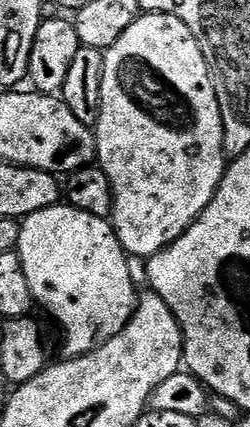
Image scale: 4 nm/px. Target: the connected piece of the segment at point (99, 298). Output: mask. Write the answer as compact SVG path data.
M67 202L43 208L23 217L20 225L20 247L22 270L26 270L26 282L30 282L33 301L40 304L60 323L64 331L65 357L85 356L101 348L114 334L122 334L126 322L136 309L138 287L132 281L130 257L118 242L116 231L108 220L94 214L86 214Z

